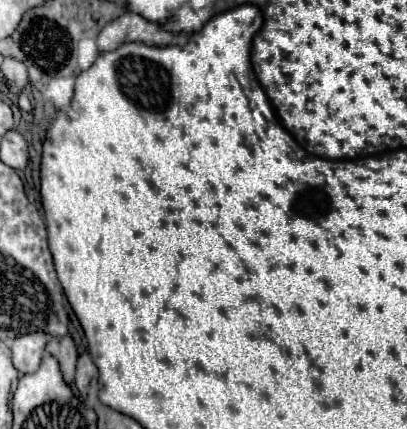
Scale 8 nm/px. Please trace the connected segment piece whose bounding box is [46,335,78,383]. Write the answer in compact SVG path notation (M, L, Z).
M72 335L52 337L52 339L48 341L48 345L46 345L46 351L58 359L60 371L62 371L66 383L72 383L72 381L74 381L76 359L78 359L78 351L76 351L76 343L74 343Z

